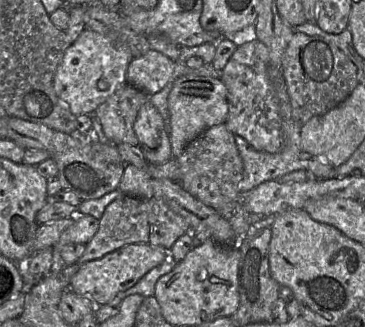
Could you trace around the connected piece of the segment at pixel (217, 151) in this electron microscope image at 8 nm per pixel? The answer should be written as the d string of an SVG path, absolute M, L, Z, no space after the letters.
M225 123L214 125L192 140L176 159L180 169L180 185L194 198L213 209L242 200L239 182L243 178L243 161L234 135Z

